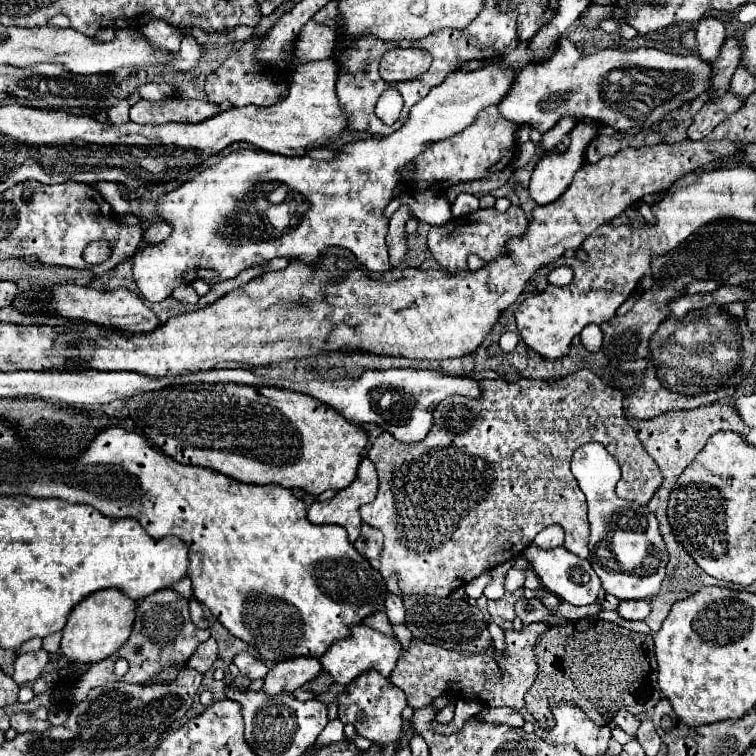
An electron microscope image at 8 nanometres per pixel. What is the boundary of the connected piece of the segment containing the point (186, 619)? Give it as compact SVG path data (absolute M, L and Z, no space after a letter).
M166 588L158 594L150 594L138 602L134 628L130 638L122 646L122 658L130 662L130 670L122 678L124 682L150 682L162 670L182 668L188 658L198 650L202 642L210 638L210 630L198 630L190 622L188 600L182 598L176 590Z

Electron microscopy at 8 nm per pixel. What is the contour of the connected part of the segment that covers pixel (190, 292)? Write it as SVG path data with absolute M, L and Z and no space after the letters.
M180 284L178 288L174 288L172 296L176 300L180 300L180 302L190 302L190 304L198 302L198 296L196 296L196 292L194 292L194 288L190 284Z

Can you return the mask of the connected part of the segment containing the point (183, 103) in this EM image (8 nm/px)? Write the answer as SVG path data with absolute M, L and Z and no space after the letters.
M174 96L160 101L140 99L130 108L130 120L138 124L164 124L164 122L202 122L218 114L212 102L179 99Z

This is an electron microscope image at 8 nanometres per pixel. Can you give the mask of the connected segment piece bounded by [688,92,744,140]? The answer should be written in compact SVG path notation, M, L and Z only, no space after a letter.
M724 94L722 98L718 100L712 100L712 102L706 102L700 112L696 114L694 122L690 124L688 128L688 138L690 140L700 140L704 138L706 134L710 134L720 122L724 122L730 114L734 114L740 106L742 106L744 98L738 98L734 94Z

